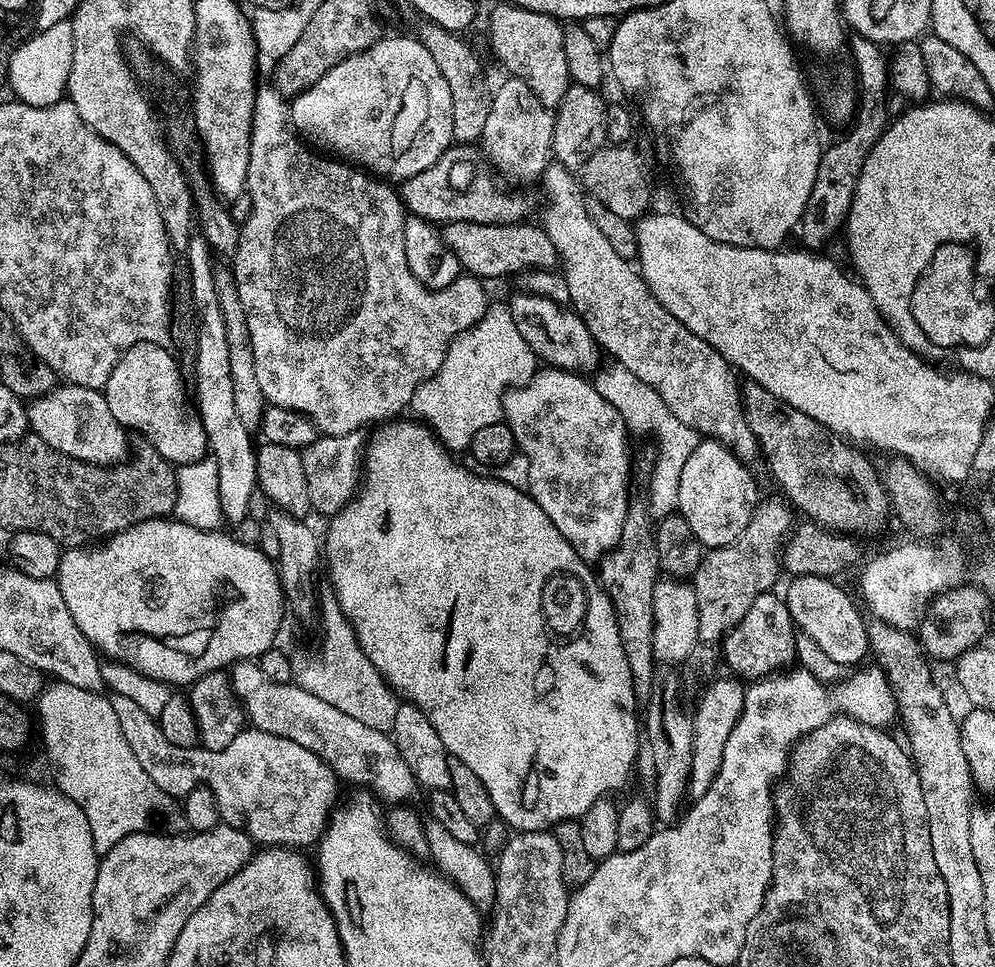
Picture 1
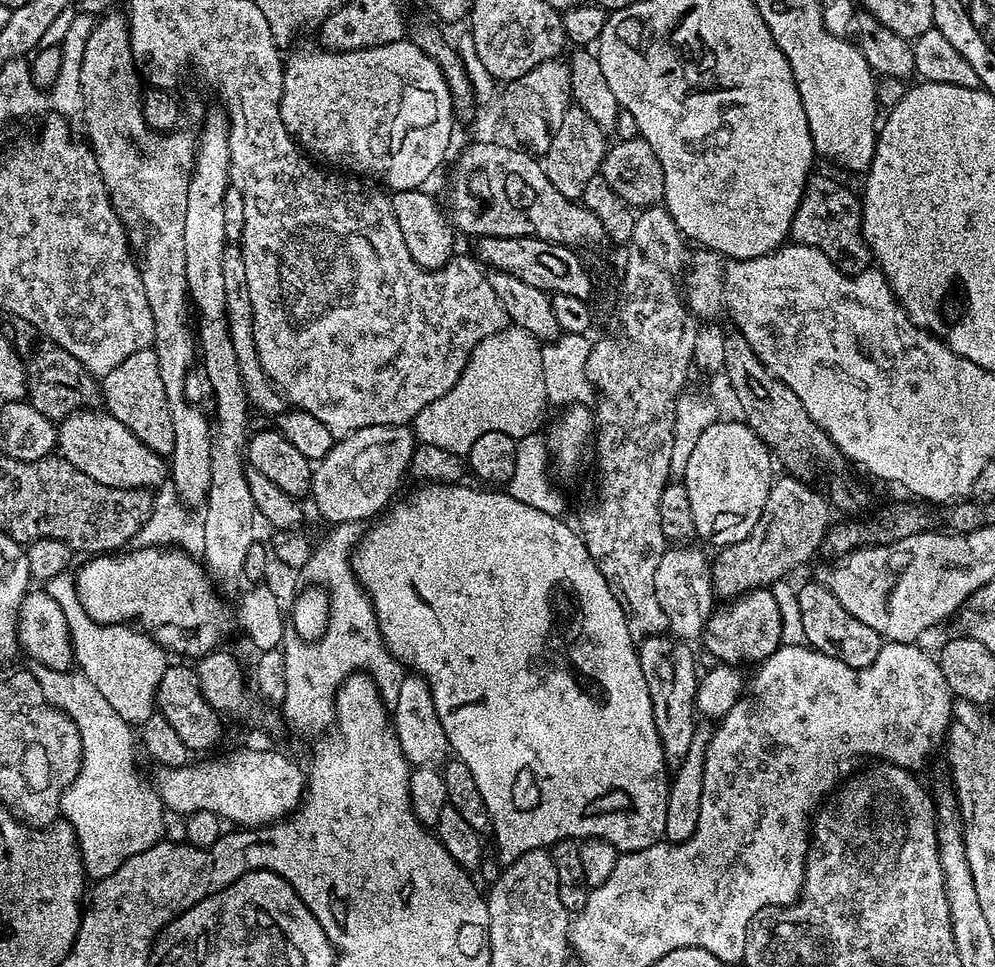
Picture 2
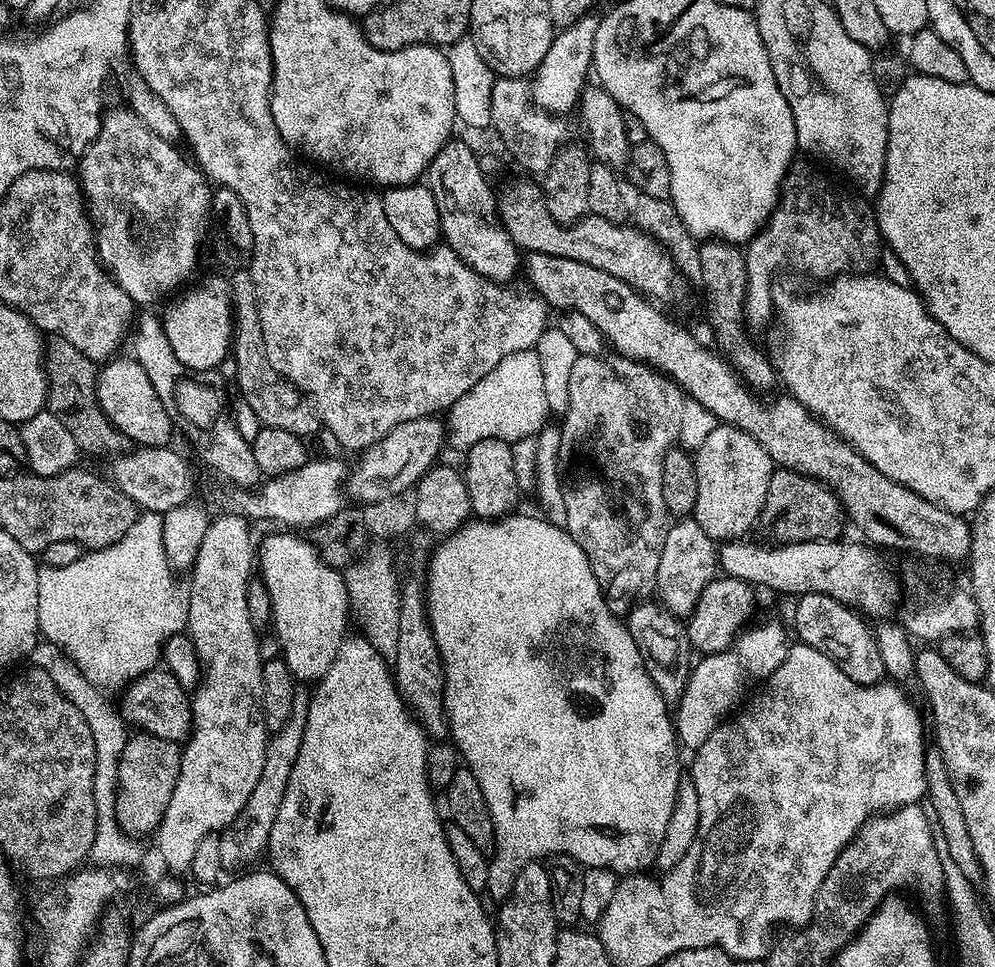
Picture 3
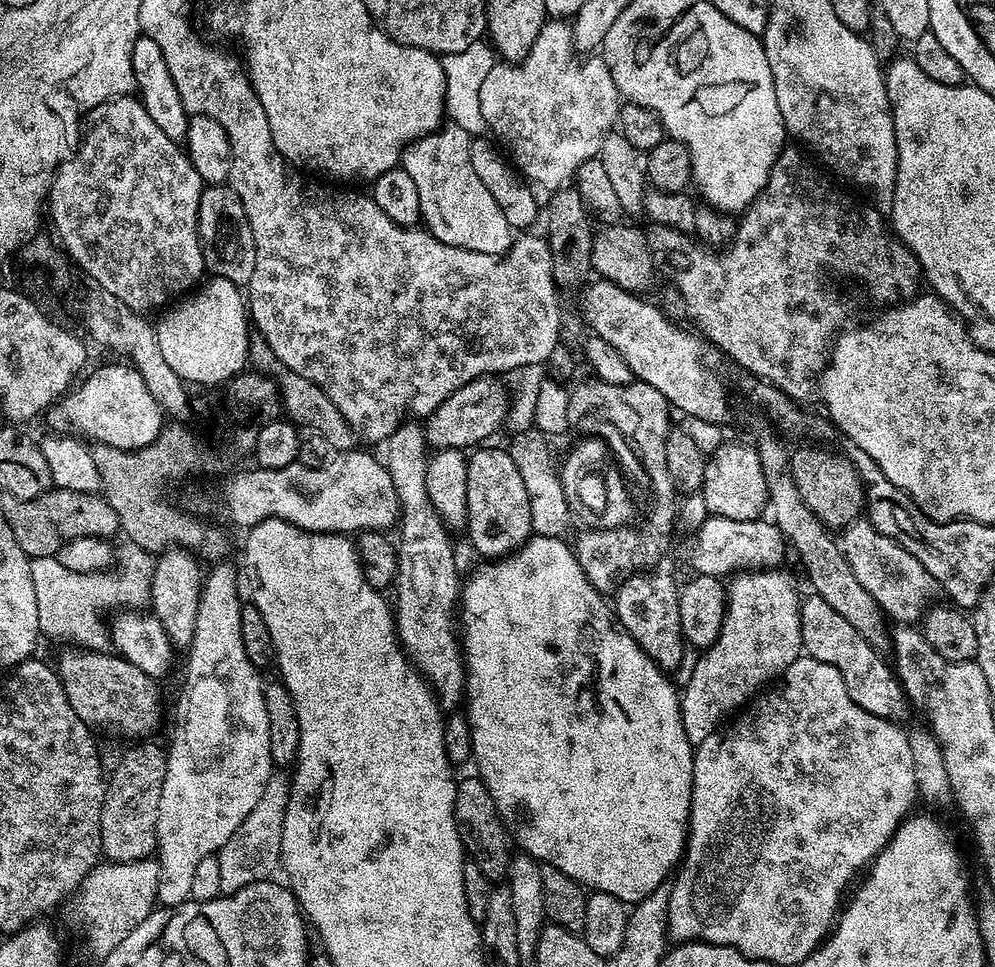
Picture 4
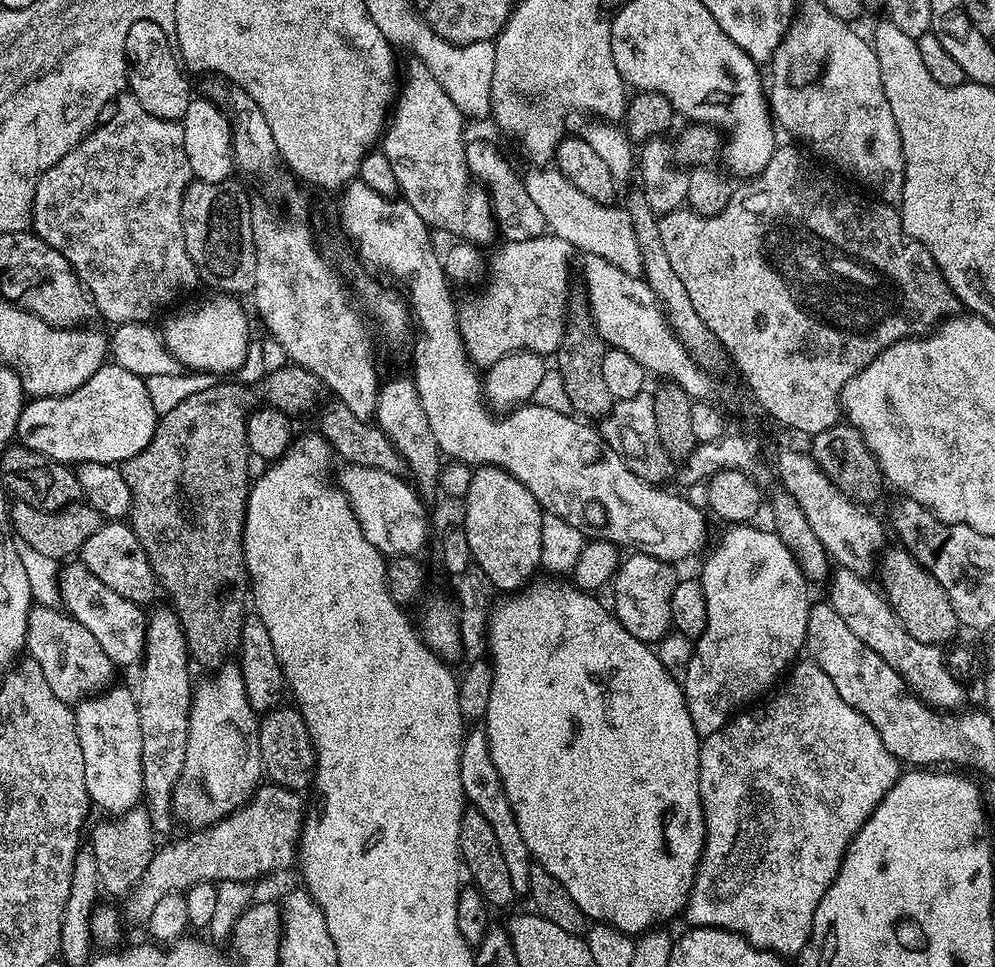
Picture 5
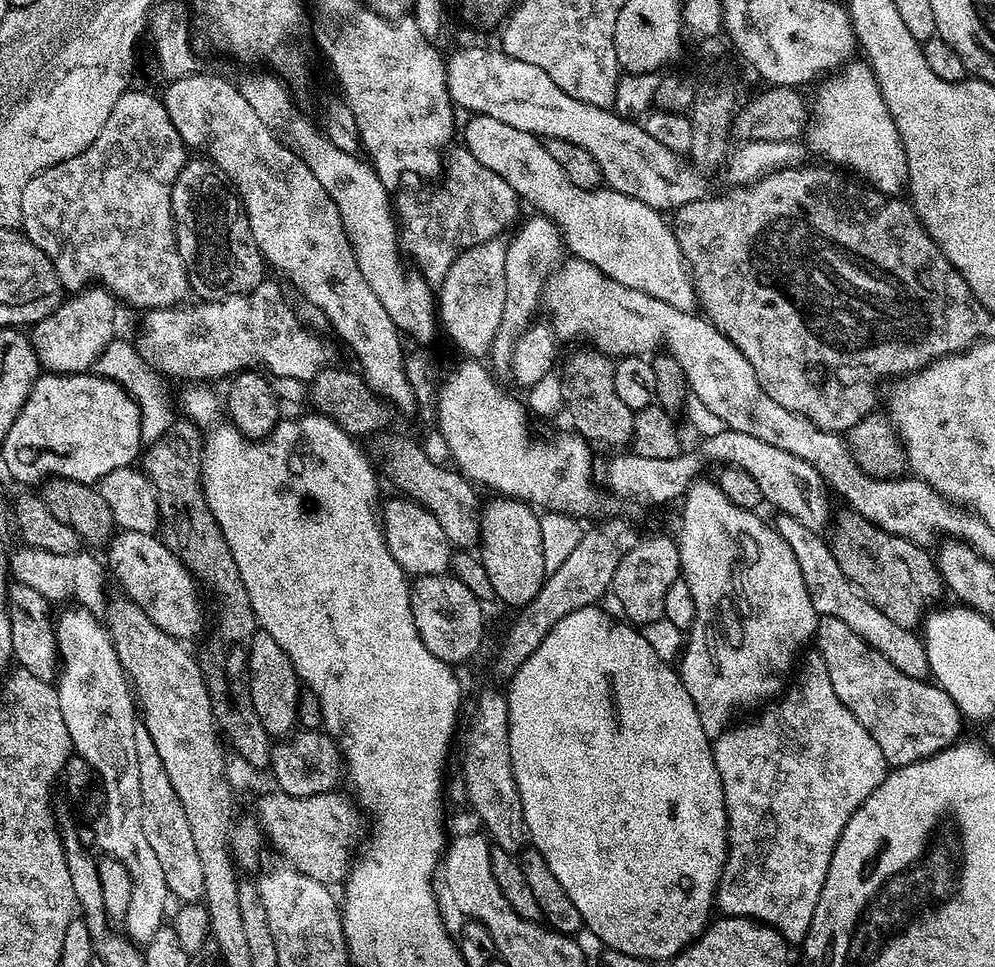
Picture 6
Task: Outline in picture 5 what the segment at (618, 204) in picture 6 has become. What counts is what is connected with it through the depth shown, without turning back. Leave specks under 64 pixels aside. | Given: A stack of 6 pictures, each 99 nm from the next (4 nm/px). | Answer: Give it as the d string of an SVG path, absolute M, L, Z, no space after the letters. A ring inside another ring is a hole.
M536 166L533 172L525 175L524 185L530 198L542 213L547 231L553 236L570 242L570 246L580 254L597 256L631 276L640 276L642 272L642 254L638 250L638 238L627 211L616 208L615 203L603 204L586 198L552 166Z

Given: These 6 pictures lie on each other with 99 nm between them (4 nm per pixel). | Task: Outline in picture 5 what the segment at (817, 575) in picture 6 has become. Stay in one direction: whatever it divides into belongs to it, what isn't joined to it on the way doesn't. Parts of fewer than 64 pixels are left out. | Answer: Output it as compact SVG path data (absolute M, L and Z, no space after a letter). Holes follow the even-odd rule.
M837 567L831 573L830 583L827 585L827 603L831 604L834 610L838 610L838 615L842 617L842 622L850 626L861 642L866 642L886 666L890 666L904 679L906 686L917 696L921 702L937 710L960 710L964 704L964 684L959 680L957 673L950 667L939 647L935 644L918 642L898 622L894 610L888 605L884 598L883 591L874 589L868 585L869 581L860 576L857 572L852 572L848 568ZM832 584L832 585L831 585ZM876 591L876 592L875 592ZM956 675L956 676L955 676Z

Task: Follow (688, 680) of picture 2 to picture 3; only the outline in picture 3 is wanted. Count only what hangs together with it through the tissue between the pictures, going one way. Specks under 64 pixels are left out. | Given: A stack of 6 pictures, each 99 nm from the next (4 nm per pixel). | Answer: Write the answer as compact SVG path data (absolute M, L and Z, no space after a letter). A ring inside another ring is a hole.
M637 602L626 614L630 638L634 638L634 646L638 646L638 654L642 654L646 674L650 674L650 682L658 686L658 694L662 694L666 701L677 702L686 690L686 682L694 667L694 649L685 621L668 612L660 602L648 603L652 602Z

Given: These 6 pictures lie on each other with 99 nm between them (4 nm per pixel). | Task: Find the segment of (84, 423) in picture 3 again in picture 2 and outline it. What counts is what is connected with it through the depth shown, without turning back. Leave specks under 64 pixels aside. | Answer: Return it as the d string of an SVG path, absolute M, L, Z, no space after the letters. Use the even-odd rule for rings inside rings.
M8 316L6 322L8 322L6 331L14 350L20 355L20 360L24 364L24 372L28 376L26 399L29 404L34 406L34 410L38 410L38 414L46 414L46 418L50 418L53 422L59 422L65 420L67 416L74 415L75 412L95 409L101 403L102 388L97 377L90 375L86 366L82 366L82 362L78 362L78 358L74 358L74 354L62 350L62 346L58 346L50 338L43 336L34 326L30 326L30 322L26 322L26 318Z

